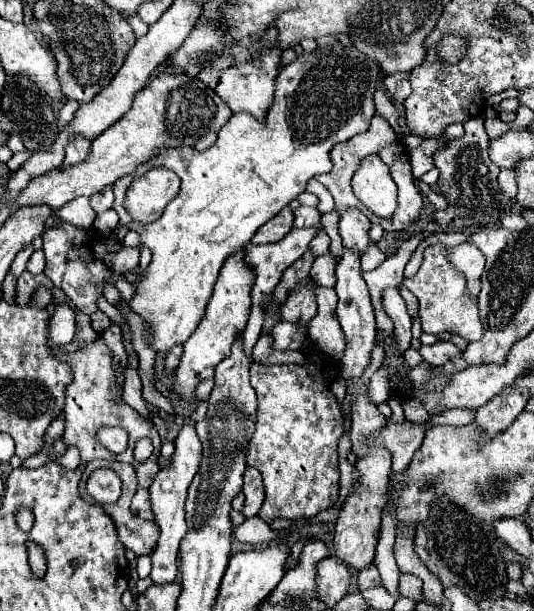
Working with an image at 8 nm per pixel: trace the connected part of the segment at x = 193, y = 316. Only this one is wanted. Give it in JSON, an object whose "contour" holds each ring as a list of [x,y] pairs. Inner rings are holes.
{"contour":[[[356,47],[316,49],[312,53],[302,53],[296,57],[296,61],[282,67],[278,73],[274,101],[262,123],[254,115],[240,111],[228,119],[228,123],[220,129],[216,143],[206,151],[196,151],[194,147],[178,147],[178,151],[166,151],[166,155],[144,163],[142,169],[134,175],[124,175],[114,183],[114,209],[120,215],[120,225],[138,231],[142,245],[152,251],[148,269],[142,273],[140,283],[134,283],[136,295],[130,301],[130,307],[148,323],[154,335],[152,347],[156,351],[166,353],[174,343],[184,343],[194,333],[212,297],[212,289],[224,261],[230,255],[242,251],[242,247],[268,219],[272,219],[282,207],[286,207],[306,189],[306,183],[312,177],[318,173],[328,173],[332,169],[330,151],[336,143],[366,131],[370,119],[374,117],[372,95],[380,87],[382,77],[384,73],[378,61],[374,63],[374,59],[366,57]],[[154,167],[172,169],[182,179],[182,185],[178,195],[166,205],[162,217],[154,223],[142,225],[130,219],[130,213],[124,207],[124,197],[130,183]]]}

